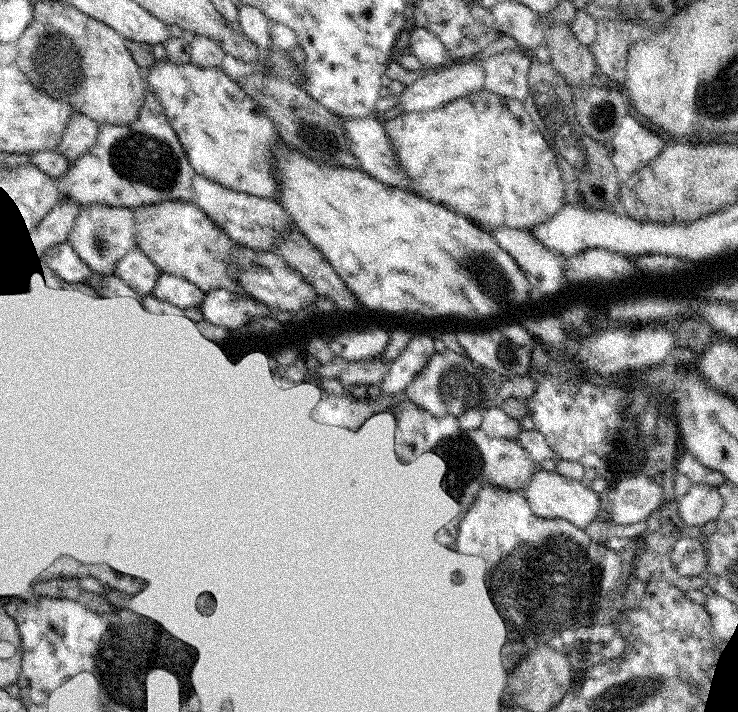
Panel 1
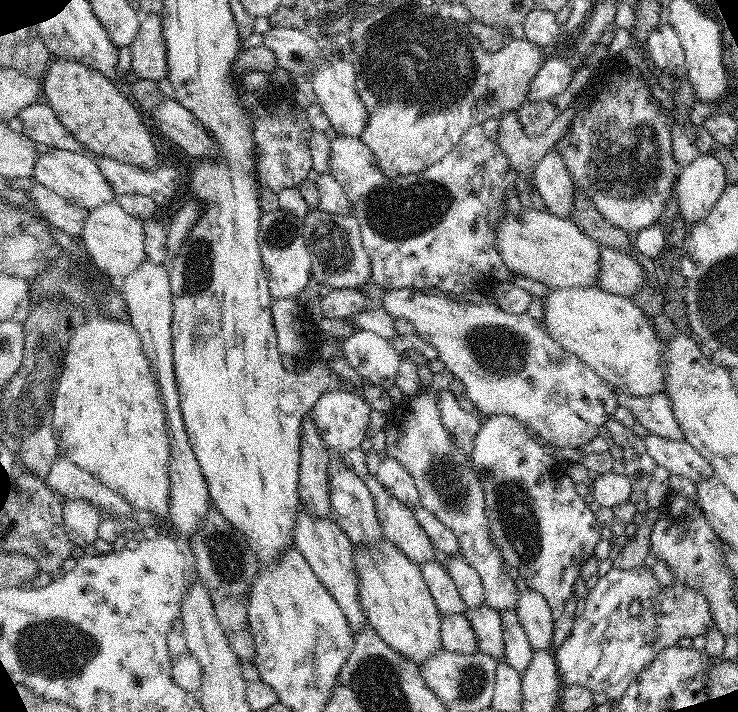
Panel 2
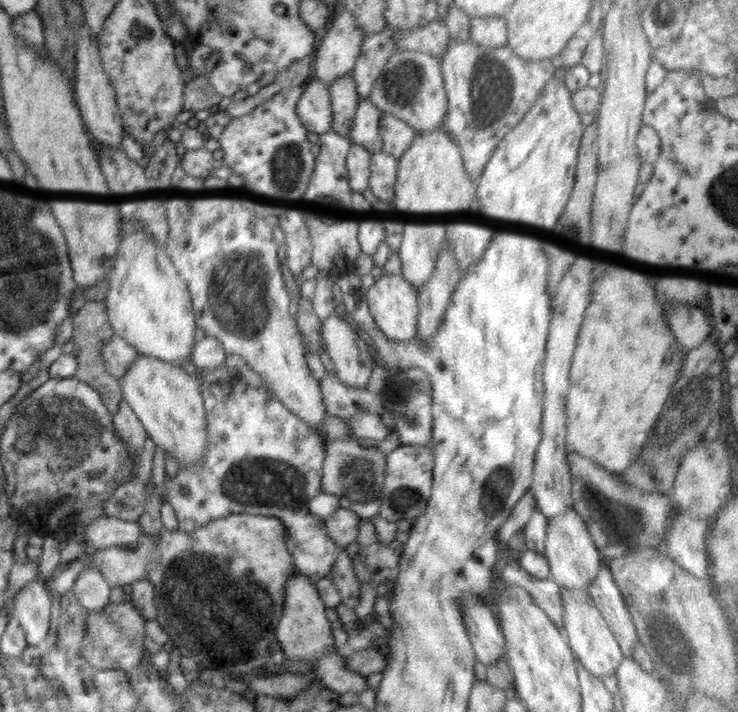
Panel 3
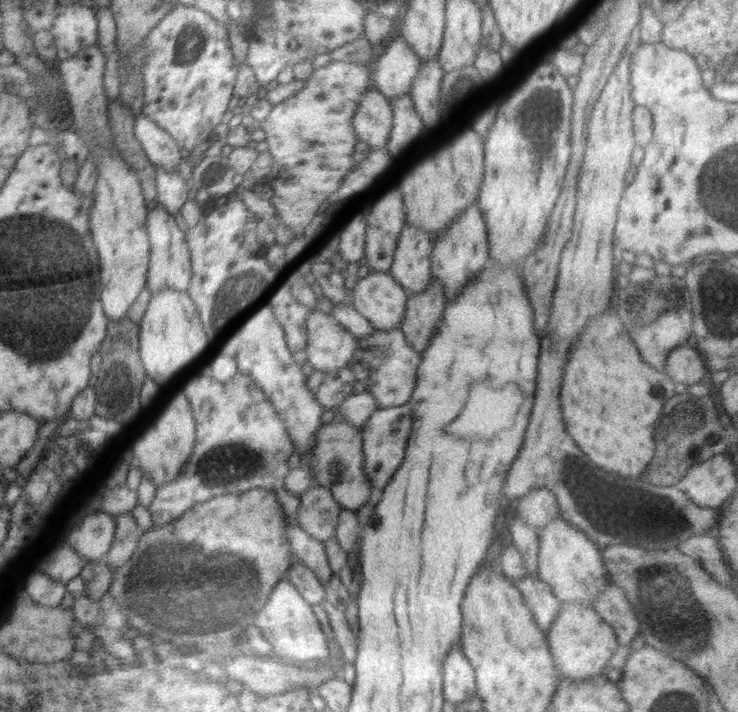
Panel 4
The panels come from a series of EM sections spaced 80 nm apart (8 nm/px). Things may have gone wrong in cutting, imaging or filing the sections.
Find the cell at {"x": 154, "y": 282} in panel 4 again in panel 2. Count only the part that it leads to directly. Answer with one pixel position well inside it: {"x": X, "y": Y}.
{"x": 654, "y": 413}

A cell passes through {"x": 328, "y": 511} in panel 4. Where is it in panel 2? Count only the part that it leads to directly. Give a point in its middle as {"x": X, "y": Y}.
{"x": 332, "y": 199}

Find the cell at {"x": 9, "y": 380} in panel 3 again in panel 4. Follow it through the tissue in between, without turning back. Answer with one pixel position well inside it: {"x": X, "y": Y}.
{"x": 10, "y": 438}

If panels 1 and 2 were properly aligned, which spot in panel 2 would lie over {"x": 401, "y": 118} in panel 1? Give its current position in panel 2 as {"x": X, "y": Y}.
{"x": 148, "y": 510}

